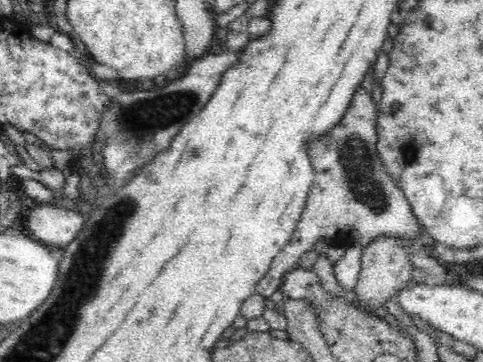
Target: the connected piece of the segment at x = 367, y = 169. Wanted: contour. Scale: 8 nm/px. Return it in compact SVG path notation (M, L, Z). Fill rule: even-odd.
M359 86L340 122L308 145L315 177L309 188L305 209L290 240L273 258L268 273L257 284L257 295L269 298L279 290L284 275L299 266L299 258L311 250L320 237L327 237L331 245L347 247L353 243L366 246L385 235L408 239L408 257L415 268L426 273L425 283L429 286L452 285L453 276L457 275L447 274L443 263L427 254L423 246L425 242L419 235L420 223L403 190L386 172L376 150L378 104L371 92Z

